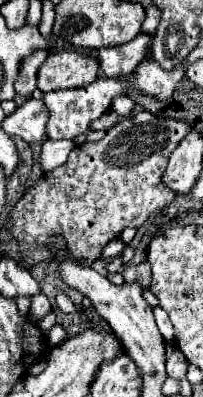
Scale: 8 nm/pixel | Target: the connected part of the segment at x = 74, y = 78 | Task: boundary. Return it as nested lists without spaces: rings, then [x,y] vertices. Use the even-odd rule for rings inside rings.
[[[57,52],[49,54],[43,62],[37,88],[41,92],[53,92],[63,88],[79,88],[93,82],[99,74],[99,62],[79,52]]]

